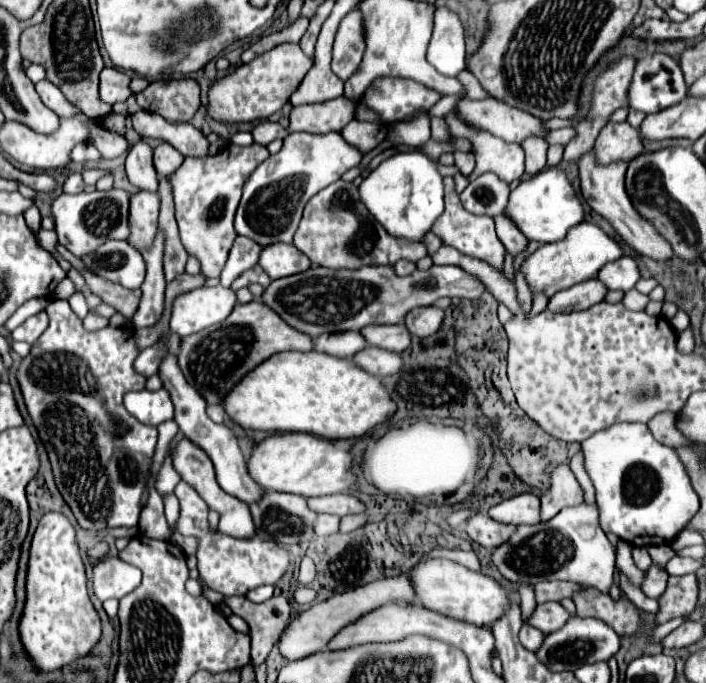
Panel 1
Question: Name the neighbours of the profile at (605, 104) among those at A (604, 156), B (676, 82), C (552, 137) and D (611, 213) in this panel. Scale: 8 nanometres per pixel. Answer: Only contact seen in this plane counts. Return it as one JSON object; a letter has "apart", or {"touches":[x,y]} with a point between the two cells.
{"A":{"touches":[598,133]},"B":{"touches":[629,83]},"C":{"touches":[571,138]},"D":{"touches":[584,153]}}

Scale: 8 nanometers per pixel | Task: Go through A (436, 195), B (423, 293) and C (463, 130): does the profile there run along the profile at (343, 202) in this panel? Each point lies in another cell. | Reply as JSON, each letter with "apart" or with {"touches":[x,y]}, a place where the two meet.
{"A":{"touches":[381,222]},"B":{"touches":[351,268]},"C":"apart"}

